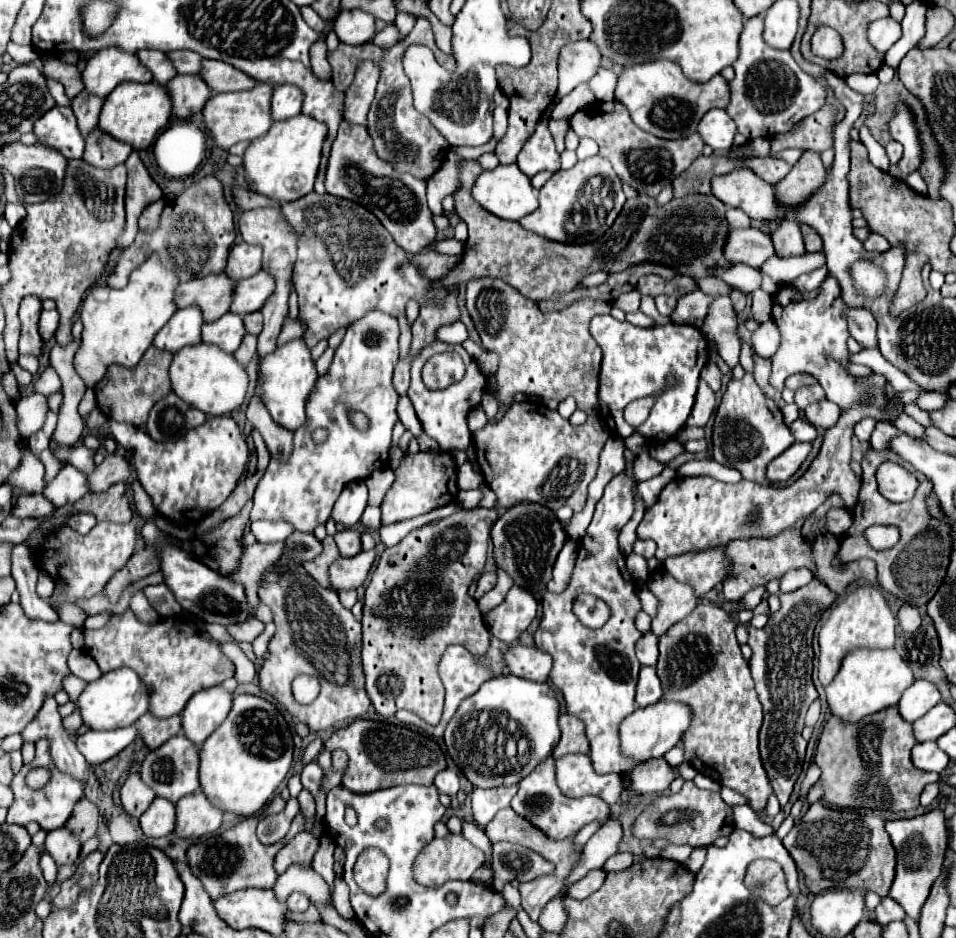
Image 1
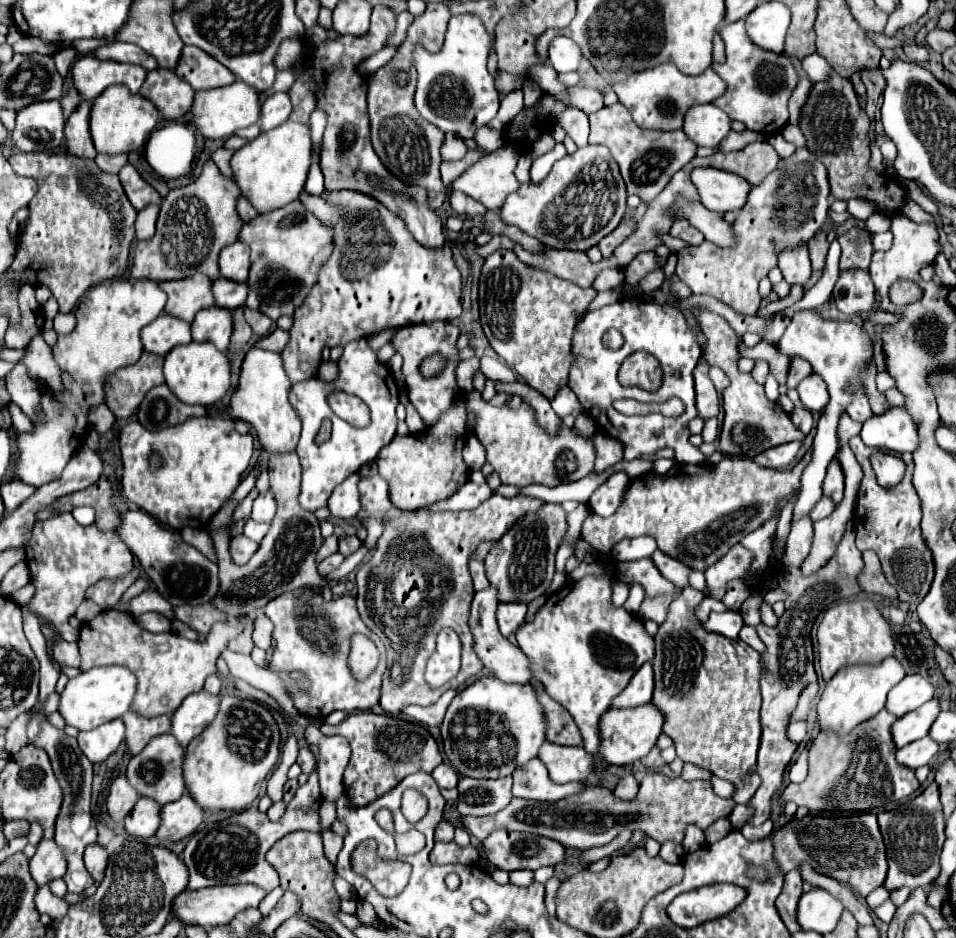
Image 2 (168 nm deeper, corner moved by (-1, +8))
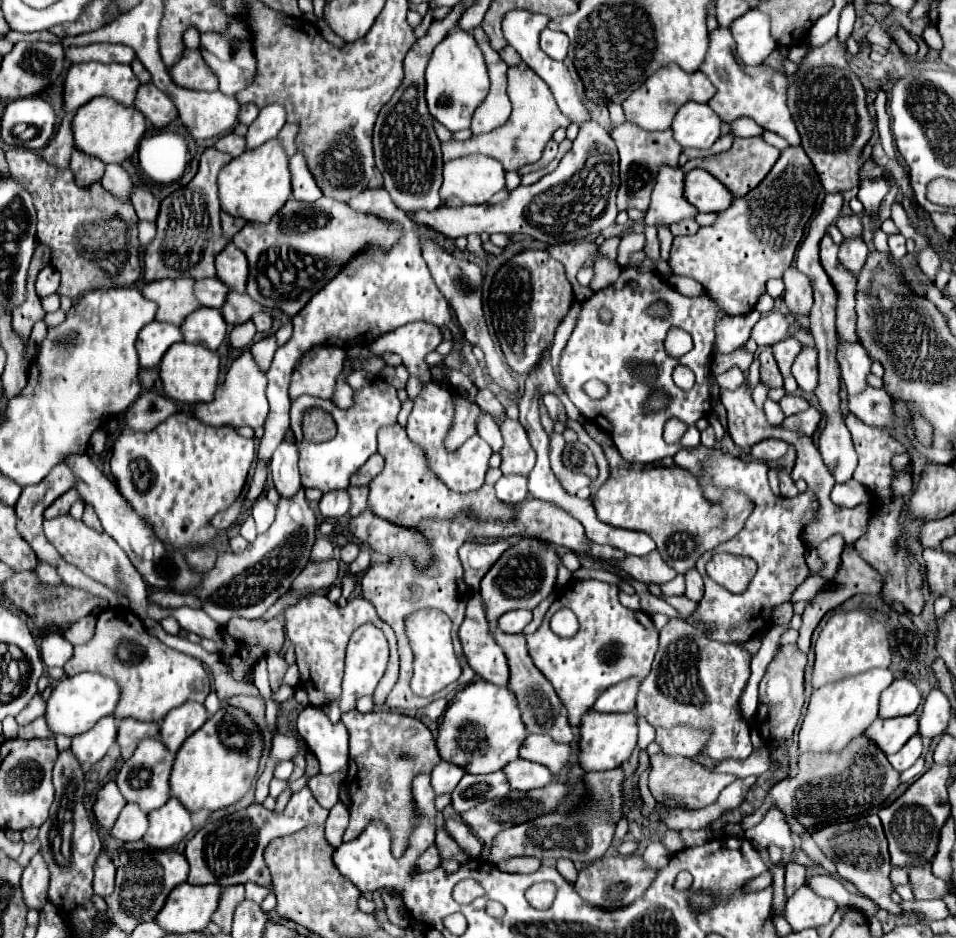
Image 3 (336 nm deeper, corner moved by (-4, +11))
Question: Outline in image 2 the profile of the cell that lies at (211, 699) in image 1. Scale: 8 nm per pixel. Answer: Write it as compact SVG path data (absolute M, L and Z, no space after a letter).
M205 690L195 692L183 700L171 718L171 734L187 746L195 736L199 736L211 720L217 716L221 696L209 694Z

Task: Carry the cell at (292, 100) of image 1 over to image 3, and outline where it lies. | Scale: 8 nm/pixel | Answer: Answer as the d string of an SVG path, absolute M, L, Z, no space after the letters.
M268 105L266 109L262 109L256 121L248 127L246 149L260 147L262 143L274 139L278 131L284 127L284 123L286 123L286 111L282 109L282 105Z

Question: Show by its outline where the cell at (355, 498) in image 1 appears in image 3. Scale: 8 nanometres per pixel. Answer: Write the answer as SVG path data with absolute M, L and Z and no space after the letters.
M330 491L330 493L324 493L320 503L318 503L318 509L322 513L322 517L342 517L348 513L348 507L350 507L350 497L346 491Z

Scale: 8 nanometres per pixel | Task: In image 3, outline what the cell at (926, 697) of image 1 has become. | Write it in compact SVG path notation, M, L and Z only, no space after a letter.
M896 679L880 697L878 717L902 717L912 715L922 701L918 685L912 679Z

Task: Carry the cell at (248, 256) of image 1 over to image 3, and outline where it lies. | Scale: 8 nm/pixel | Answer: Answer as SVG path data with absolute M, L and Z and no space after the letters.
M232 243L226 245L226 249L222 249L222 253L216 257L216 277L236 293L246 291L248 261L246 255Z

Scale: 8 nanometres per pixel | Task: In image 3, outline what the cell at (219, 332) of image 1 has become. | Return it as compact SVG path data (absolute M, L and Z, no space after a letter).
M200 307L180 325L186 343L206 345L208 349L218 349L226 337L226 323L222 319L220 309Z

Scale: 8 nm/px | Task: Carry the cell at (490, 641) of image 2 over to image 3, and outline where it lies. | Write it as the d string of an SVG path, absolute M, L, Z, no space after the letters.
M478 593L466 605L458 637L470 669L474 669L474 673L484 681L504 687L508 683L508 663L504 651L494 643L488 631L484 605Z

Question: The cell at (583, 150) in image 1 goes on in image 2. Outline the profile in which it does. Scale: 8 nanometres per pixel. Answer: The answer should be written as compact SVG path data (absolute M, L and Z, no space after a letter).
M567 108L563 112L561 120L563 120L563 128L573 138L573 142L579 148L587 146L587 138L589 138L589 120L587 120L587 114L577 110L577 108Z

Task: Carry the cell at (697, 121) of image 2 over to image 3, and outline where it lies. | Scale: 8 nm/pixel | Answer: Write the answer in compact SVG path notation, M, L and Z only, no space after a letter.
M688 101L678 109L672 133L682 147L708 149L720 135L720 117L708 105Z

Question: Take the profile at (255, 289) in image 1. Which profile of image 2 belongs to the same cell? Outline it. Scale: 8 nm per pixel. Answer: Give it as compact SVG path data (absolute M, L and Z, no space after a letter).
M217 278L213 282L213 296L215 296L215 302L221 308L235 310L235 308L245 306L247 288L249 288L247 282L235 282L235 280L227 280L227 278Z

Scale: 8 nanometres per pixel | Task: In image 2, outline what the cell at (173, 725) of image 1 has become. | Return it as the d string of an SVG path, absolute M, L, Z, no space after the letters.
M127 712L123 716L123 722L127 728L125 742L131 754L139 754L151 738L171 732L171 716L167 714L157 716L157 718L143 718L137 712Z

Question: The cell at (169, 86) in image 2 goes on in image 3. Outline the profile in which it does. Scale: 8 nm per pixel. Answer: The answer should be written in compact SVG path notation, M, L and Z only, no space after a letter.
M152 83L140 85L136 93L134 107L152 123L154 129L164 129L170 121L178 117L178 111L168 95L164 95Z

